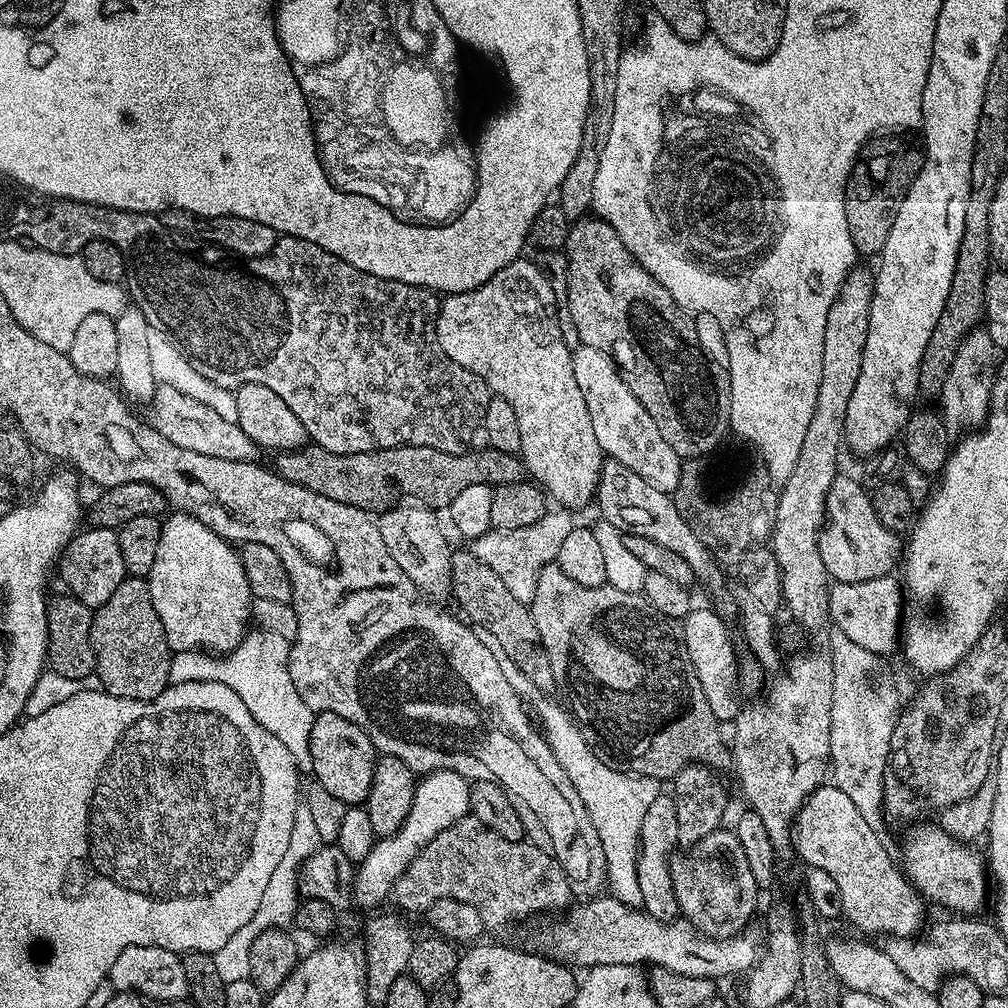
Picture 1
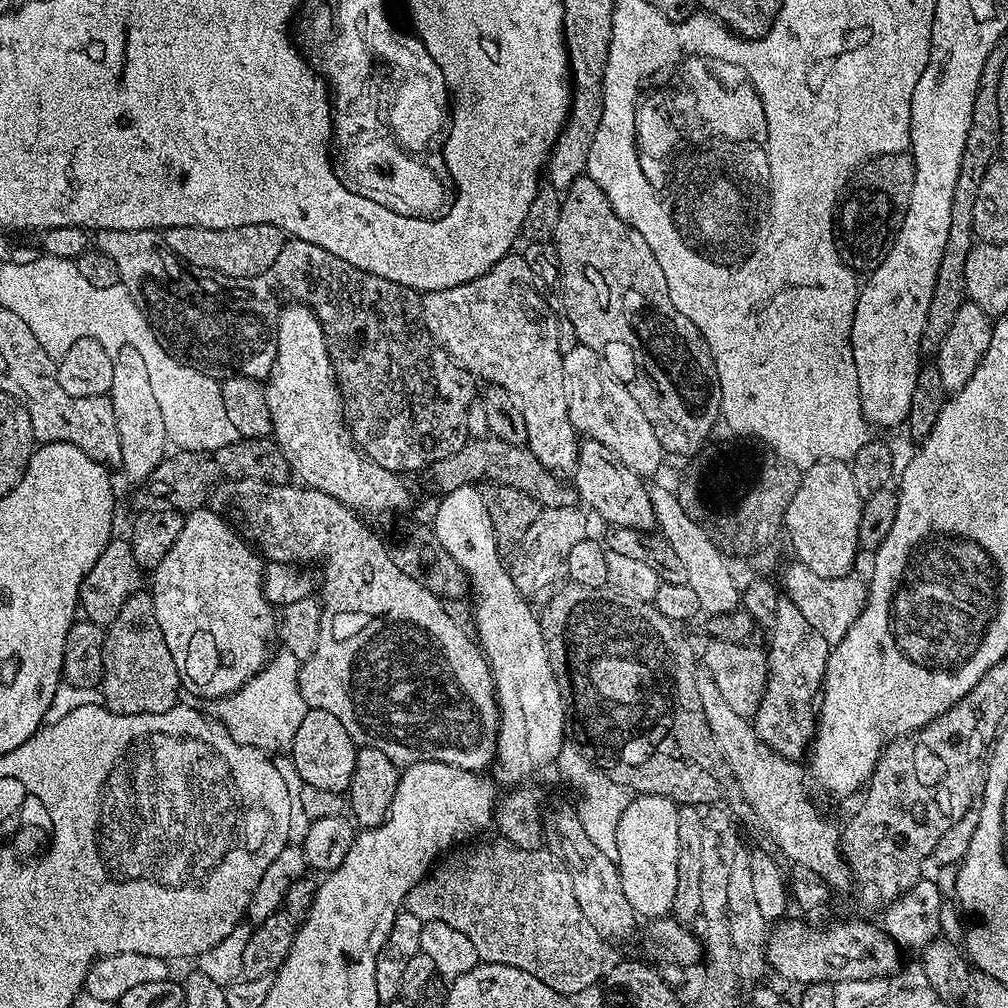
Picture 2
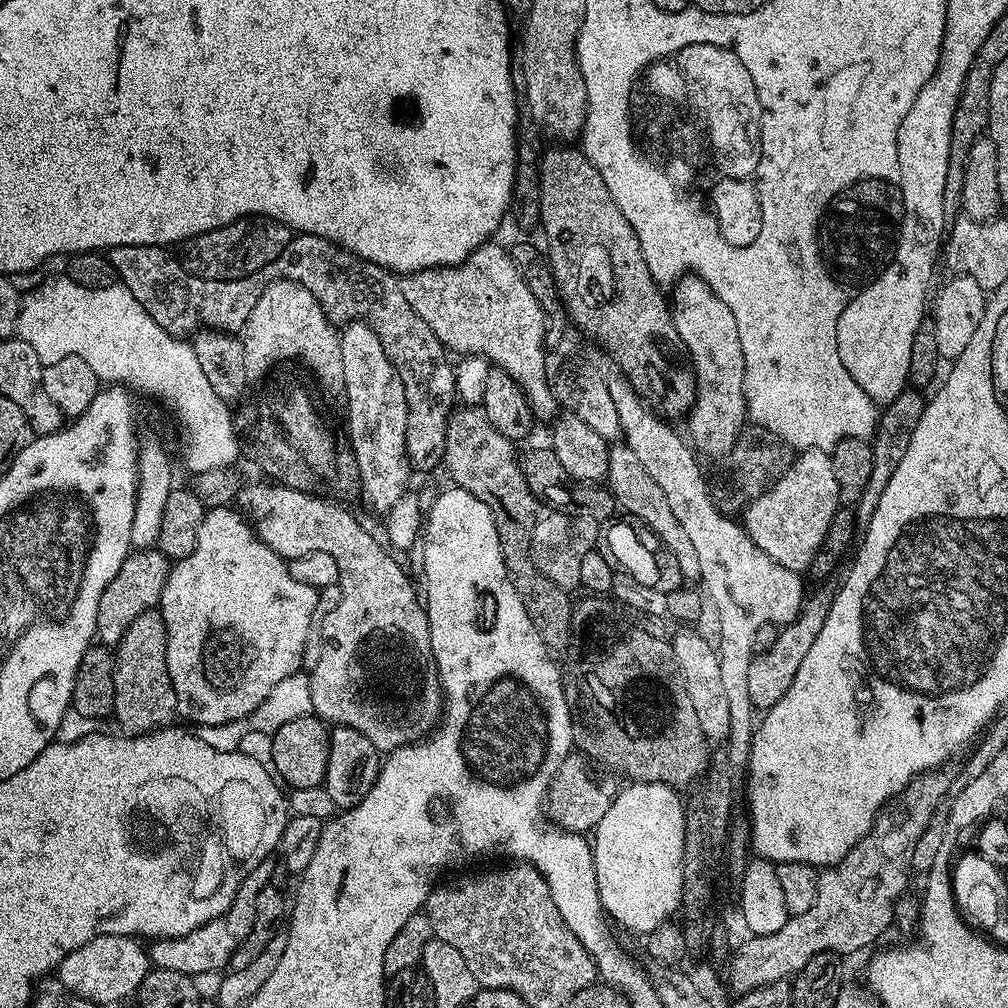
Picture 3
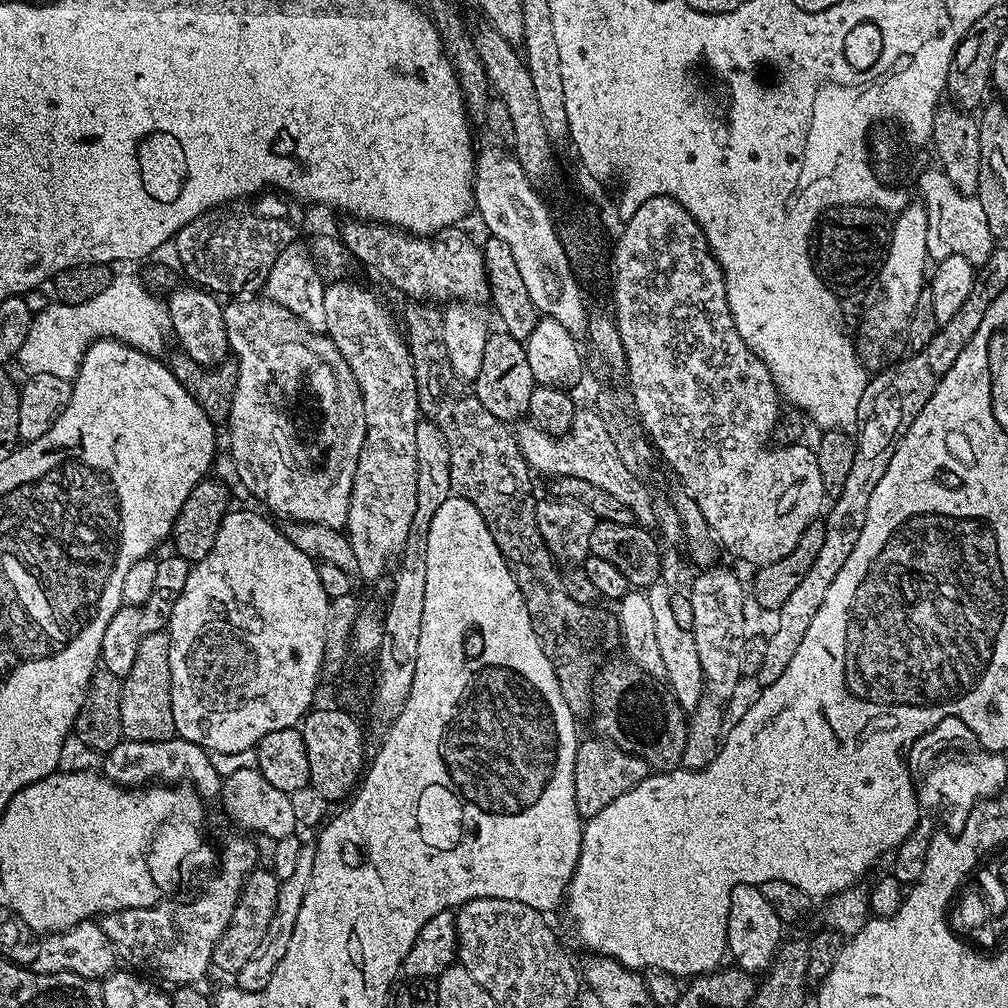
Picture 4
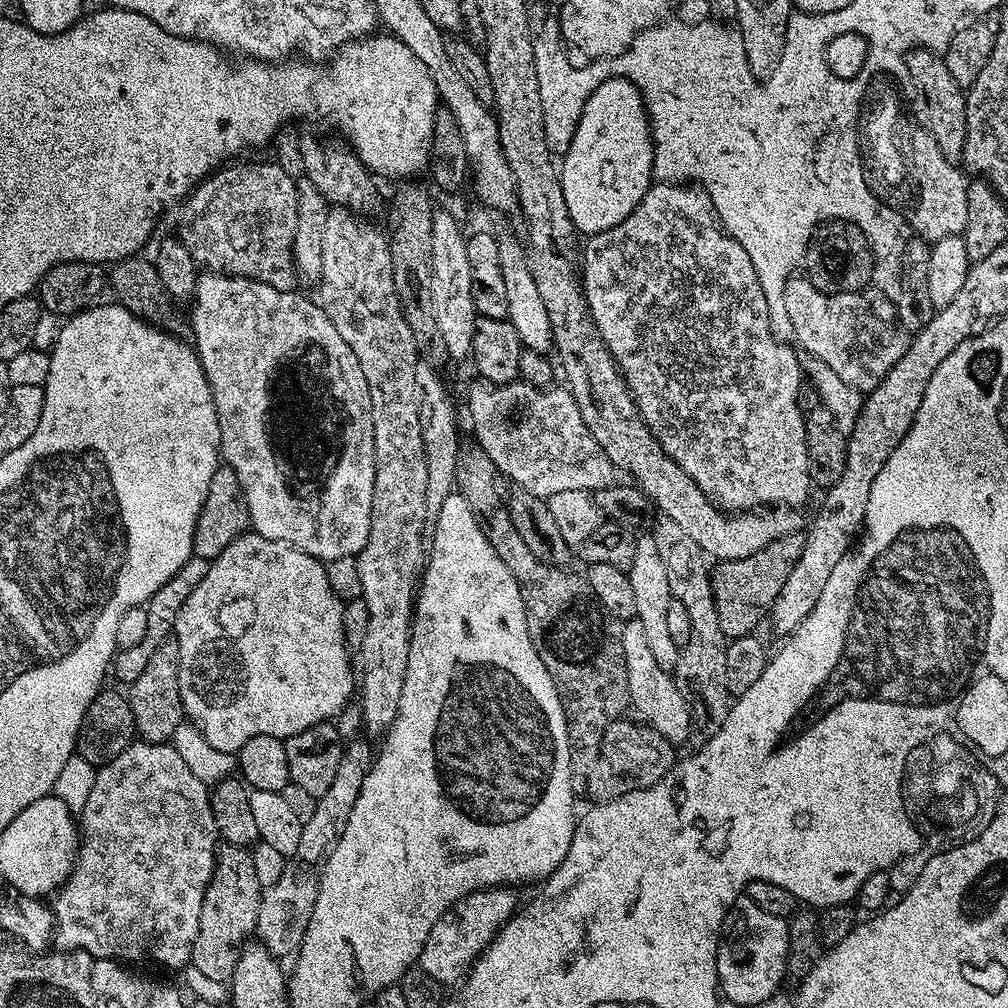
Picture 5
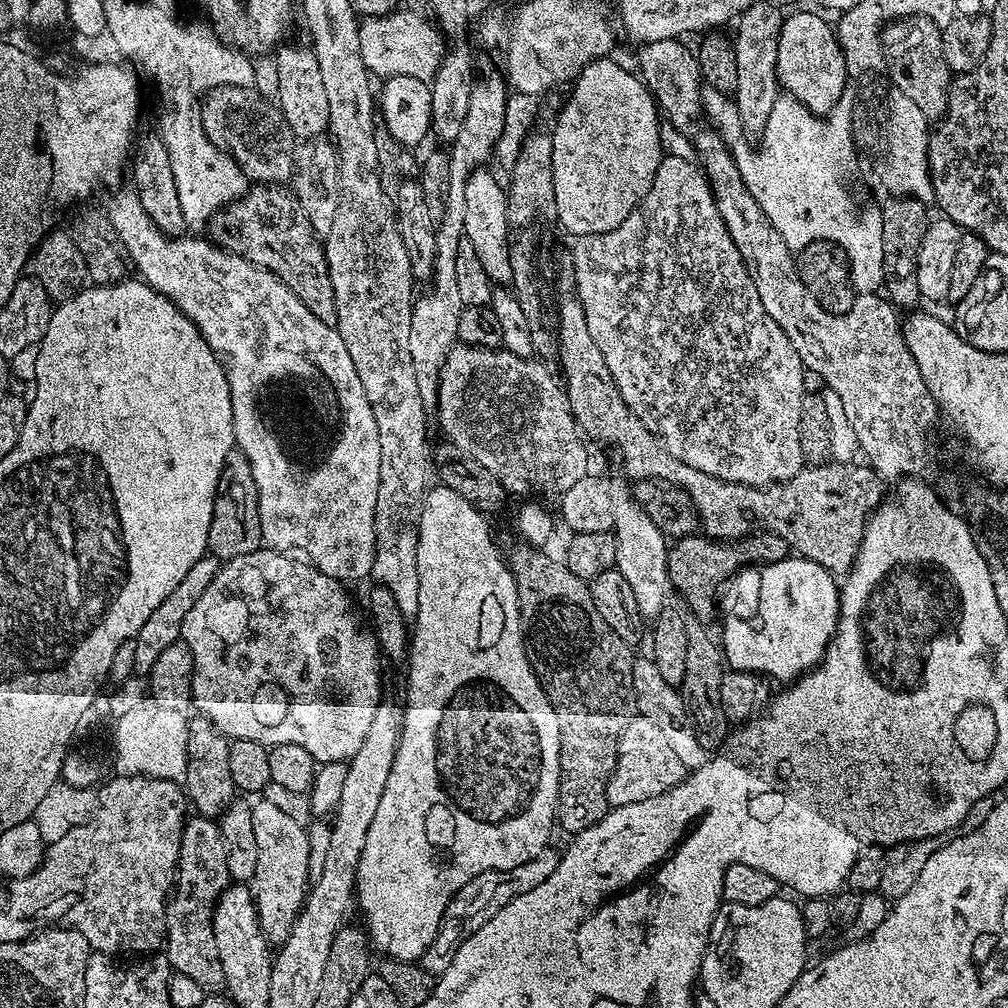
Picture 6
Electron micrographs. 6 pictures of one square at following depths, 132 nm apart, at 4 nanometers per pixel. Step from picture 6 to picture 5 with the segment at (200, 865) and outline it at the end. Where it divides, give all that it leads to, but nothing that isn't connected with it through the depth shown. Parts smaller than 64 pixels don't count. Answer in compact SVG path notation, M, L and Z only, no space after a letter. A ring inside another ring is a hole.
M224 844L217 851L216 869L210 878L208 889L204 891L202 914L190 961L198 966L198 970L202 970L202 974L214 978L214 982L227 985L231 981L238 966L240 950L249 943L256 931L261 895L262 889L258 882L258 873L254 871L251 851L236 848L233 844Z

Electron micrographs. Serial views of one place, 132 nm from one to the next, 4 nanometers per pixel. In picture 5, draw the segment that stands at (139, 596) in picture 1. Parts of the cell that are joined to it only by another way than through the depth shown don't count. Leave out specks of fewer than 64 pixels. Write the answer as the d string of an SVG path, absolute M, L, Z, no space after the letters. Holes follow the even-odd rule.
M169 638L150 654L150 662L142 674L130 685L127 693L130 710L134 714L137 737L146 744L167 744L173 739L180 724L185 723L184 707L178 690L178 646Z

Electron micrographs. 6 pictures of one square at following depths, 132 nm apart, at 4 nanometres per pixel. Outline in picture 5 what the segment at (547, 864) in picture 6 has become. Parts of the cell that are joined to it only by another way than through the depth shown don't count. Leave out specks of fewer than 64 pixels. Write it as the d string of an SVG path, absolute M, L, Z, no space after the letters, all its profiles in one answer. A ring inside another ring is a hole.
M512 886L483 888L480 892L472 892L466 898L454 902L454 906L450 906L446 914L442 914L438 922L434 922L434 930L430 930L422 946L418 961L419 971L430 974L430 978L434 978L434 982L441 986L456 983L459 985L475 964L477 956L488 947L496 933L516 915L516 892L517 889Z

